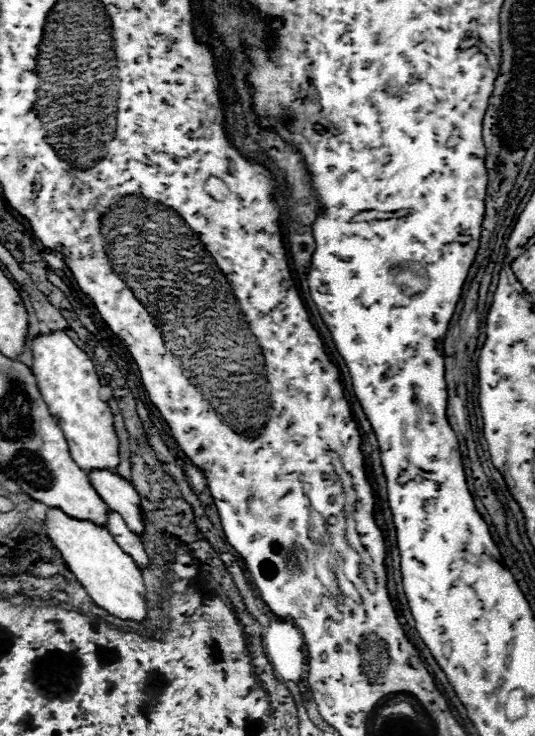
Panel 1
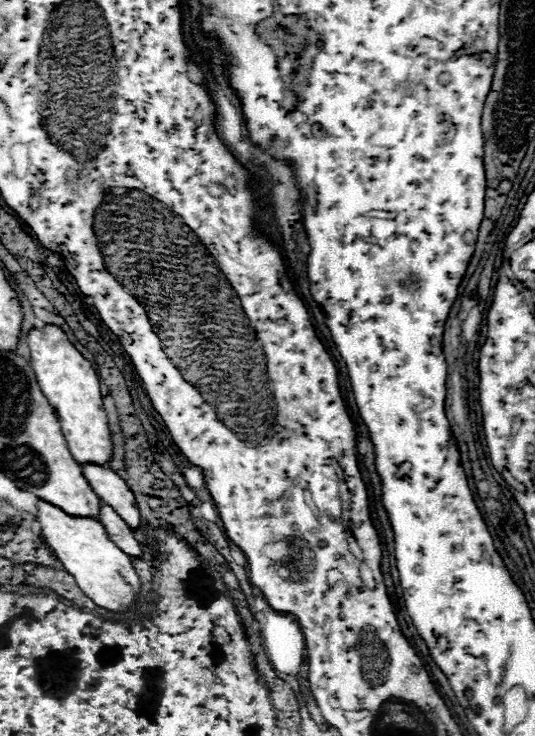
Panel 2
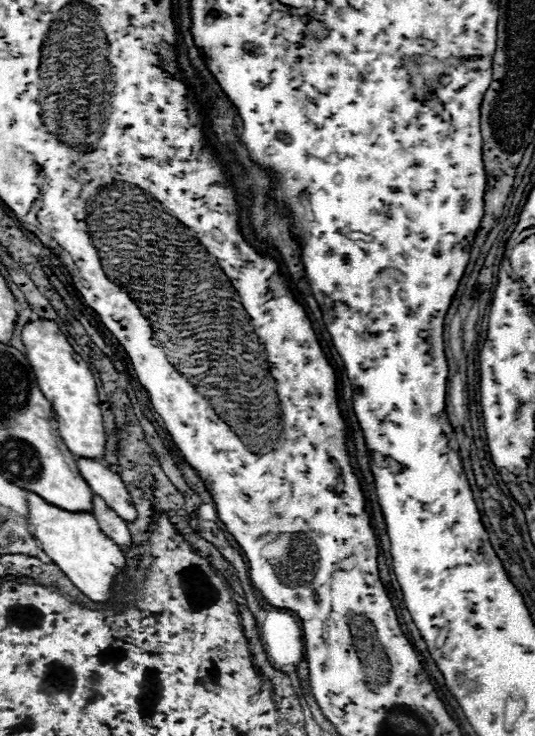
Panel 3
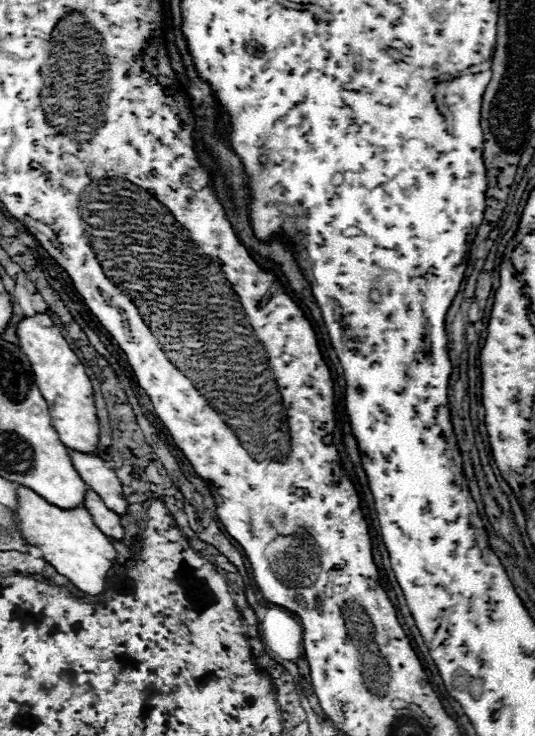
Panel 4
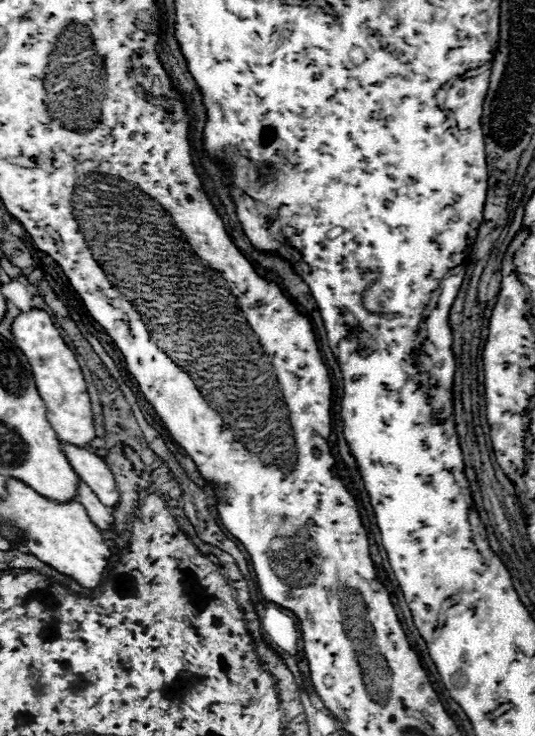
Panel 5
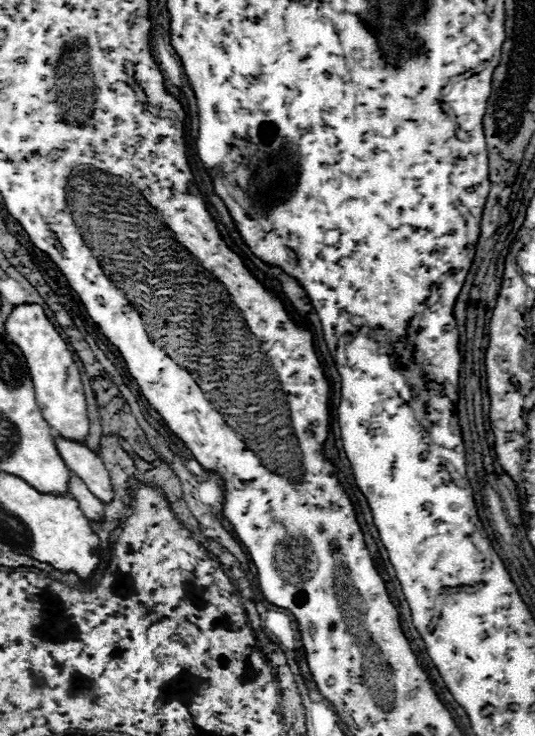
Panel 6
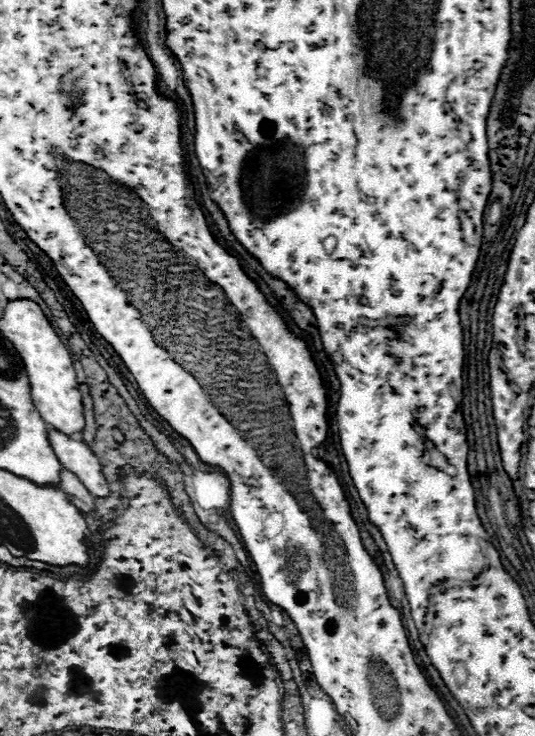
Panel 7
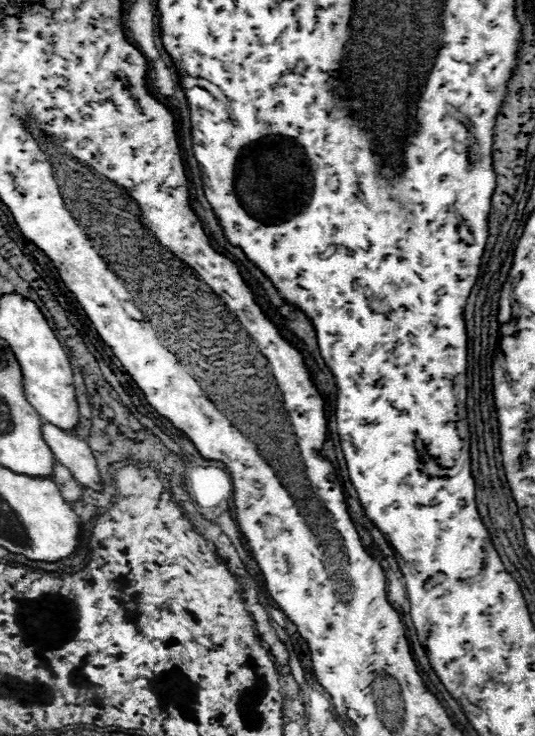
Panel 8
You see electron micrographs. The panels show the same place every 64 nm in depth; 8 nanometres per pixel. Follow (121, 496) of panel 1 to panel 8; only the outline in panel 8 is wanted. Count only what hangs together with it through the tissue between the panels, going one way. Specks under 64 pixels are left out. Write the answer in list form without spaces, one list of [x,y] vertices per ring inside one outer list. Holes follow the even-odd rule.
[[[48,422],[42,424],[42,436],[44,436],[46,444],[50,446],[54,458],[62,466],[66,466],[72,472],[72,476],[76,476],[76,480],[80,480],[82,486],[98,490],[98,492],[104,490],[102,480],[98,476],[96,458],[84,440],[70,436],[70,432],[64,432]]]

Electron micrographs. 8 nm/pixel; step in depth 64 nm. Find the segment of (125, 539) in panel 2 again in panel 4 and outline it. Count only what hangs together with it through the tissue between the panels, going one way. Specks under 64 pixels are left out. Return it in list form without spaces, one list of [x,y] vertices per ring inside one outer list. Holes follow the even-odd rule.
[[[86,490],[86,502],[84,502],[86,510],[92,514],[94,518],[94,524],[108,536],[108,538],[116,538],[116,540],[122,540],[124,538],[124,528],[118,520],[118,514],[112,512],[110,508],[106,508],[106,504],[102,502],[102,498],[92,492],[92,490]]]

